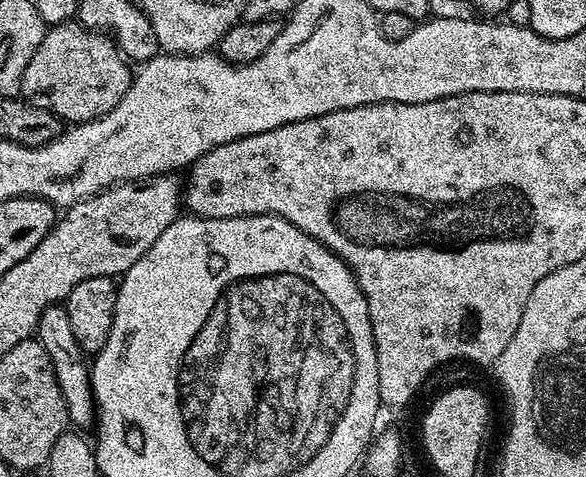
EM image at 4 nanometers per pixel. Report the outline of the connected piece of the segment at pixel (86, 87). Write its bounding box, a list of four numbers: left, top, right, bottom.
[21,23,133,126]

